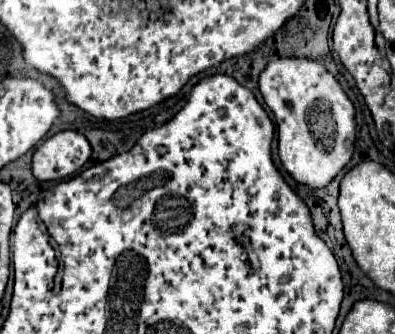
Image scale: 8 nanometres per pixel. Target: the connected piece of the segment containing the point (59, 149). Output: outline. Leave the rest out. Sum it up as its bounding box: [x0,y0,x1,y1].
[32,132,90,182]

